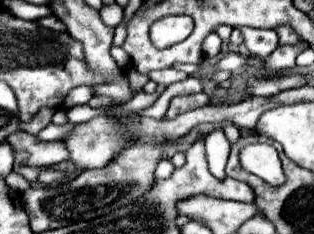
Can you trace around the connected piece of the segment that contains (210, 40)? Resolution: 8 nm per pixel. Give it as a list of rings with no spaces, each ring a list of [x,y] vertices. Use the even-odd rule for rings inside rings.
[[[212,32],[212,34],[204,40],[204,44],[202,44],[202,48],[204,48],[204,52],[206,52],[208,58],[214,58],[214,56],[220,52],[220,46],[222,46],[222,40],[218,38],[216,32]]]

